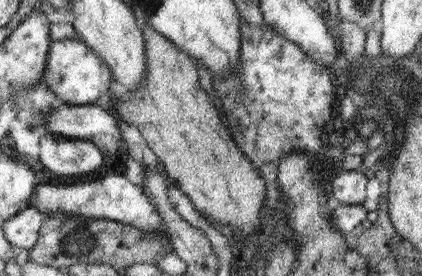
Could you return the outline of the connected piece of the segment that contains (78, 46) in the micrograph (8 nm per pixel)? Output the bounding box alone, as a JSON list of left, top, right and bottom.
[41,39,112,105]

